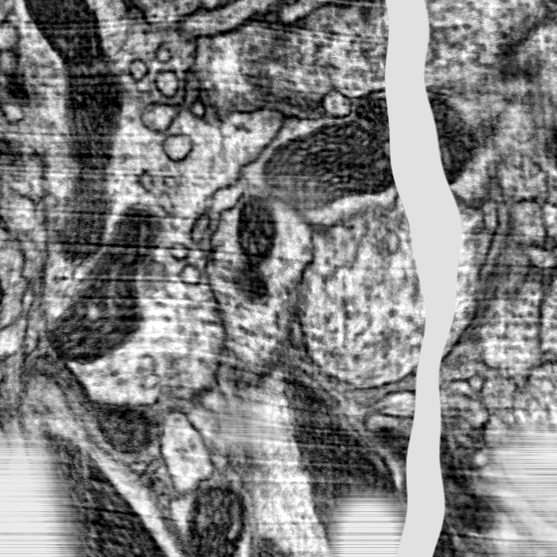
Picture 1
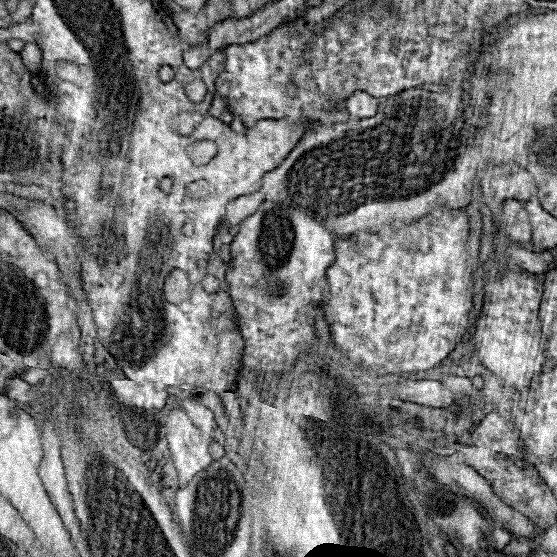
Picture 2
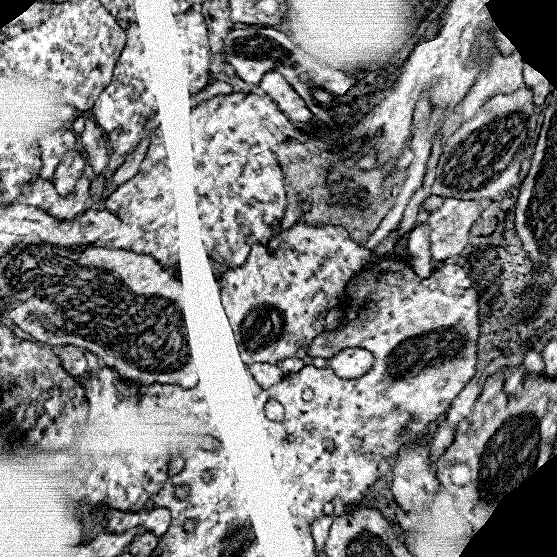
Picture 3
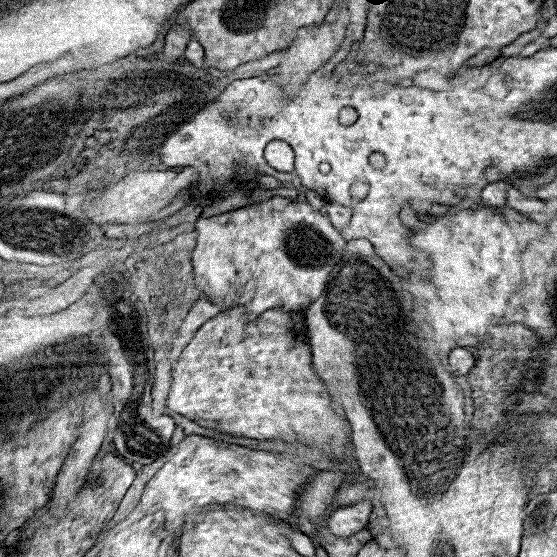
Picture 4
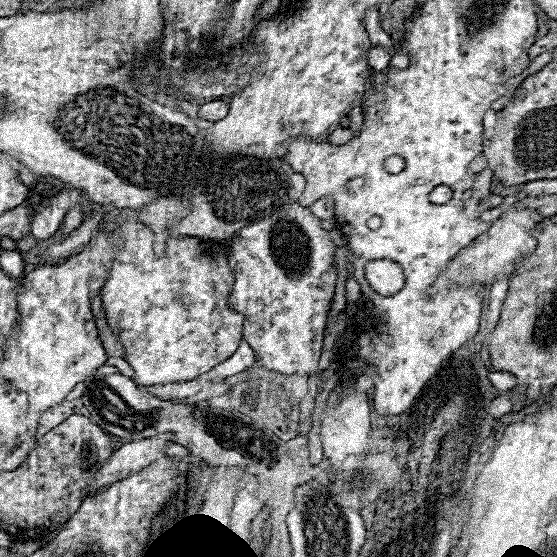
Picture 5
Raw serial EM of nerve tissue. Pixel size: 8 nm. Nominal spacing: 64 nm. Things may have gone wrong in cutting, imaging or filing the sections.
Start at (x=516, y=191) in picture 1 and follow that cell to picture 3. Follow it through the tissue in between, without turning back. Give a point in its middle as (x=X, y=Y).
(x=68, y=208)

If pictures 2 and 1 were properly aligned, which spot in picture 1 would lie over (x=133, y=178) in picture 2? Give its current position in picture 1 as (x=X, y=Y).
(x=113, y=174)

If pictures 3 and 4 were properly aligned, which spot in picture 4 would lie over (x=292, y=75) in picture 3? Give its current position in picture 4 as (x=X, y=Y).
(x=141, y=409)

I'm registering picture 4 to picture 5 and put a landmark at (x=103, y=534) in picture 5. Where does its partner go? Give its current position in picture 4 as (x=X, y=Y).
(x=12, y=478)

